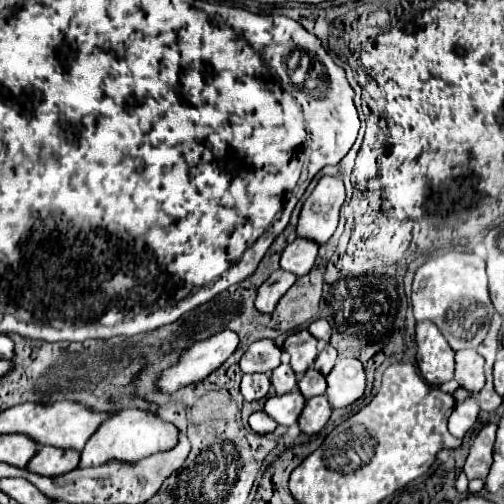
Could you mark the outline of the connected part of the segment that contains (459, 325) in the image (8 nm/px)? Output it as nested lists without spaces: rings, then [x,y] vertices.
[[[446,252],[424,262],[412,284],[414,318],[434,322],[454,350],[478,348],[486,338],[494,306],[488,296],[486,262],[472,252]]]

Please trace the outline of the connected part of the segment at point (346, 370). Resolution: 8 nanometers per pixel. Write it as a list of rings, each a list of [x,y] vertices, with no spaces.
[[[356,358],[338,360],[332,372],[326,376],[328,390],[326,396],[334,408],[344,408],[362,398],[366,388],[366,374]]]

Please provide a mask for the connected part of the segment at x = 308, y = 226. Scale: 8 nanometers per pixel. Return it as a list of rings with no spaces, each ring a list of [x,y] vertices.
[[[324,176],[302,206],[296,228],[298,238],[314,240],[318,246],[326,244],[338,226],[338,212],[344,200],[346,190],[342,180]]]

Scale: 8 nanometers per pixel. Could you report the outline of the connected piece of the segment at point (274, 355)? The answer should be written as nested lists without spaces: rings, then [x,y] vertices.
[[[274,340],[254,342],[240,360],[240,370],[246,374],[262,372],[270,376],[272,370],[278,366],[280,366],[280,348],[274,344]]]

